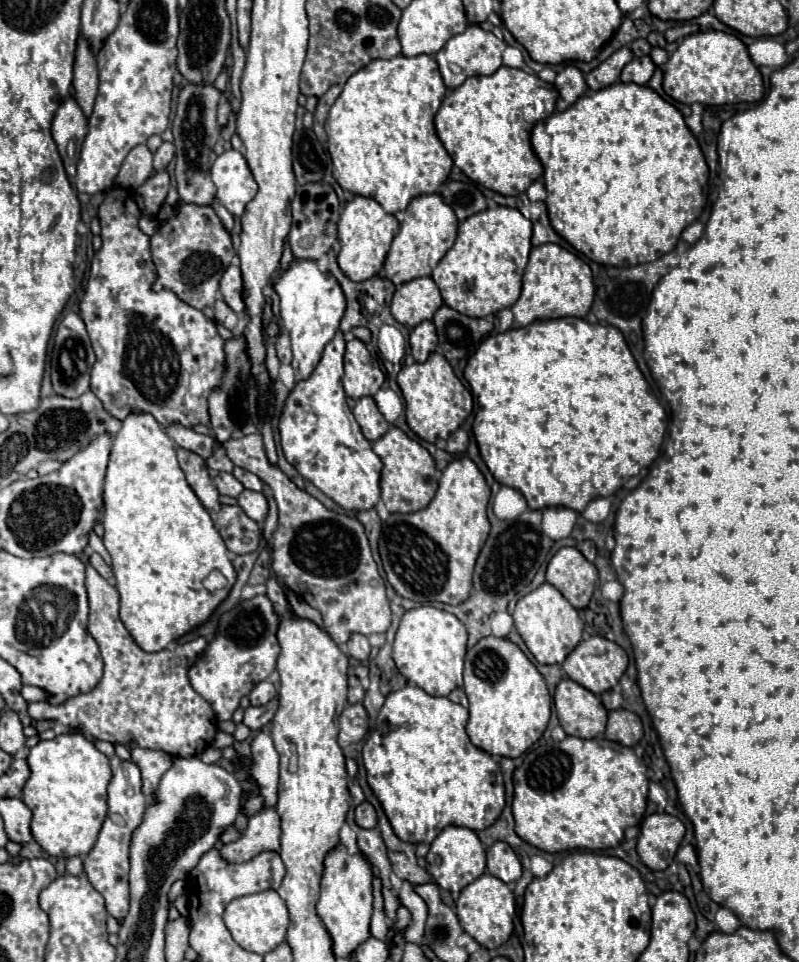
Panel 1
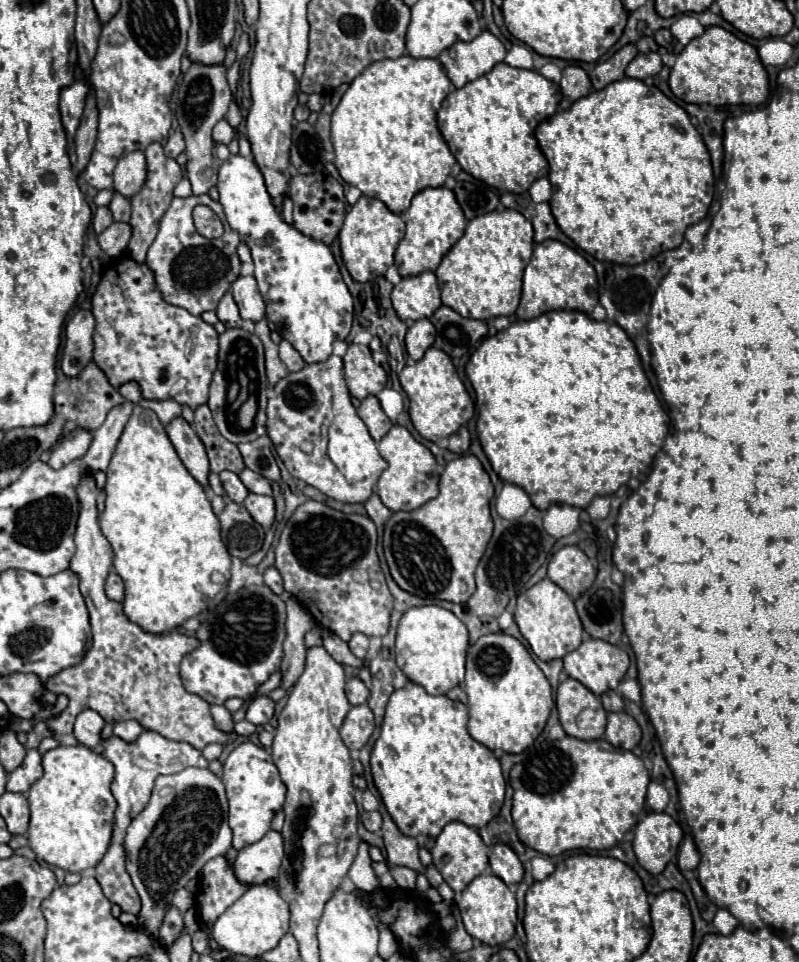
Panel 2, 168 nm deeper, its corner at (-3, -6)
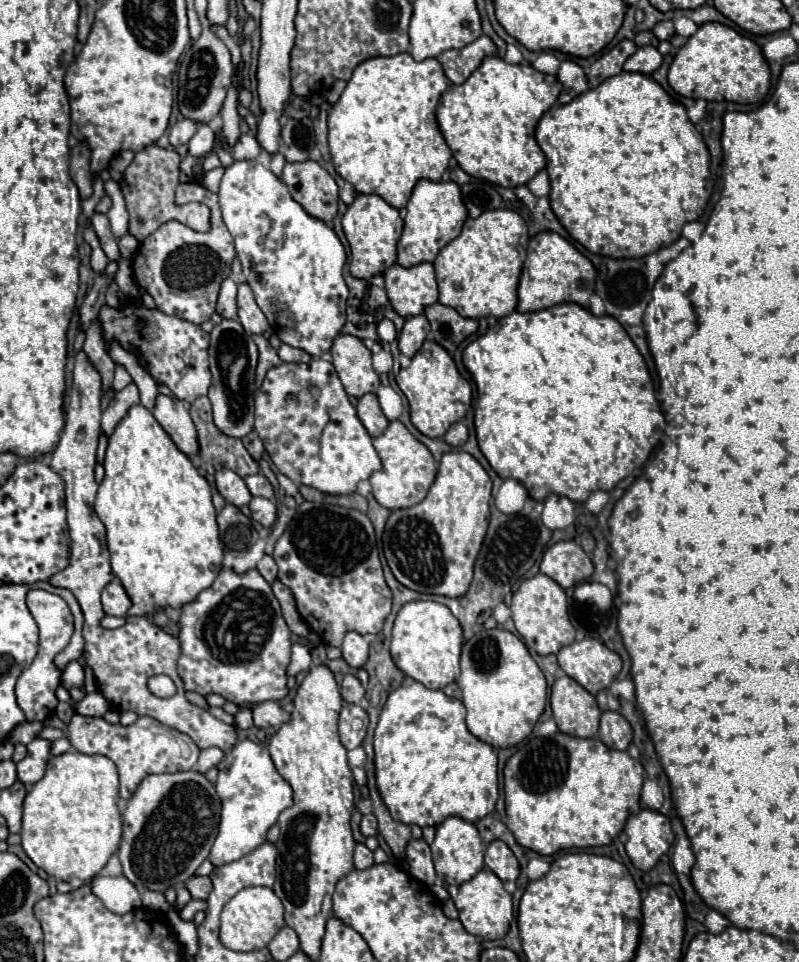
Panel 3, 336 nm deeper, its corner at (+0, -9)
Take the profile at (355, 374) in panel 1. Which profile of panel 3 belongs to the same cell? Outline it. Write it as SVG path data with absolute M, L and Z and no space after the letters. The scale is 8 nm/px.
M337 336L331 348L333 366L349 396L361 398L363 394L379 388L379 374L371 364L371 352L355 336Z

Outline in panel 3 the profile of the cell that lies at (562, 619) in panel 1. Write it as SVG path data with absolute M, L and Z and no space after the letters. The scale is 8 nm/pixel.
M537 574L519 586L519 590L513 594L511 612L515 628L521 634L525 646L539 656L557 654L563 646L575 642L575 628L569 620L565 590L545 574Z

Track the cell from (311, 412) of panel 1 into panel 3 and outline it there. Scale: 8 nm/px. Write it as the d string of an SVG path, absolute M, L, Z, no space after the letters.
M311 358L307 364L279 364L267 372L255 398L255 432L281 474L325 494L353 494L361 480L369 480L373 472L381 470L371 436L359 422L333 364L321 358Z

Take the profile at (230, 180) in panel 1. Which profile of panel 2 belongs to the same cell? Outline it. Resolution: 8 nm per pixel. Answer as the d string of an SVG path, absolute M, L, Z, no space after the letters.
M230 155L220 171L218 171L218 191L220 203L224 207L226 221L240 235L240 239L248 245L252 261L254 261L254 279L258 281L258 289L266 303L266 317L276 327L280 327L280 335L294 345L294 349L304 357L306 363L326 361L334 349L334 341L346 339L352 327L352 295L342 279L340 267L330 251L330 247L322 241L316 241L304 233L300 233L294 225L282 219L280 209L274 205L260 167L254 159L246 159L242 155Z

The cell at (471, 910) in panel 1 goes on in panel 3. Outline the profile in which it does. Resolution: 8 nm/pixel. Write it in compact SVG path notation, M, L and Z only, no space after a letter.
M481 870L477 876L473 876L469 882L463 882L453 898L457 910L459 910L459 920L463 928L477 936L479 940L499 940L509 932L511 920L513 920L513 904L511 904L511 894L503 888L503 882L489 870Z

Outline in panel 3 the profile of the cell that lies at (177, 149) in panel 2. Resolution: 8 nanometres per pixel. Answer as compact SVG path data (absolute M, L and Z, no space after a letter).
M183 118L169 130L169 142L173 148L177 148L181 144L187 144L195 132L197 132L197 124L193 120Z

